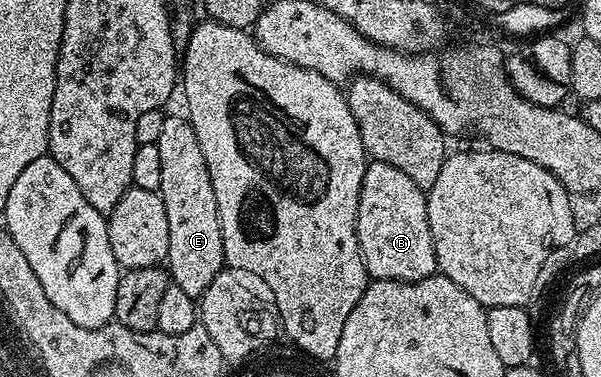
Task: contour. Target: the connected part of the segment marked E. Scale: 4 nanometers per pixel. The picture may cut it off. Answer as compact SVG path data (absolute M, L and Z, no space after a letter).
M164 115L158 146L161 150L158 193L165 202L165 218L169 218L169 254L165 267L170 283L181 286L185 294L198 298L209 290L209 282L213 282L225 267L217 194L213 194L213 182L209 182L209 166L205 166L201 142L197 142L197 134L186 115Z

